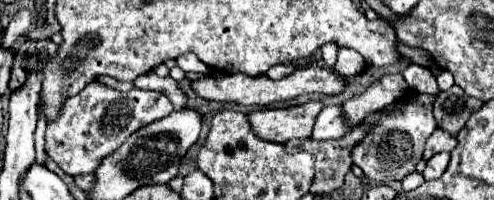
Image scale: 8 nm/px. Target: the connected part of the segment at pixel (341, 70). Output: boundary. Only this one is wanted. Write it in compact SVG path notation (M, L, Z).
M340 48L340 52L338 52L338 62L336 62L336 66L334 66L334 72L336 72L338 76L354 78L354 76L362 74L364 66L366 66L366 64L364 64L364 60L362 60L362 56L360 56L358 52L354 52L354 50L350 50L350 48Z

